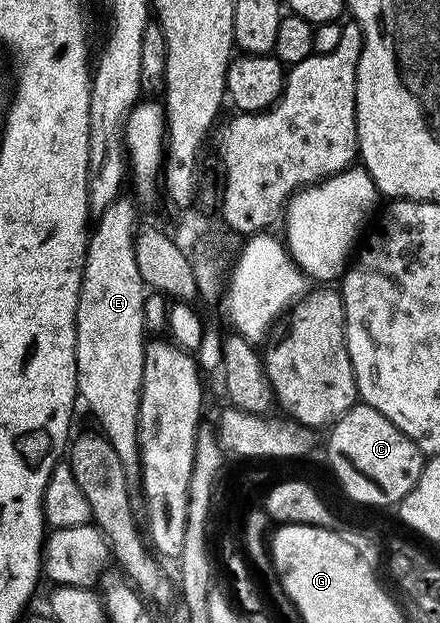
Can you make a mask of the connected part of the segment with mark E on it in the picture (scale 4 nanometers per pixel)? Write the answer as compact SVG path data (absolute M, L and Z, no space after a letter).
M122 195L120 198L112 202L111 205L104 210L101 216L98 216L92 231L88 245L88 253L85 255L83 281L80 285L80 297L77 302L76 309L76 383L78 396L88 403L90 409L97 417L99 423L98 428L106 439L111 441L112 448L119 456L119 461L123 464L123 473L127 481L131 485L138 484L141 479L141 448L140 448L140 431L138 429L138 413L139 405L141 404L141 385L143 373L143 361L145 360L145 344L147 342L147 330L144 325L144 299L147 294L147 289L144 281L139 275L139 267L135 261L135 226L138 222L137 209L134 203L127 195Z

